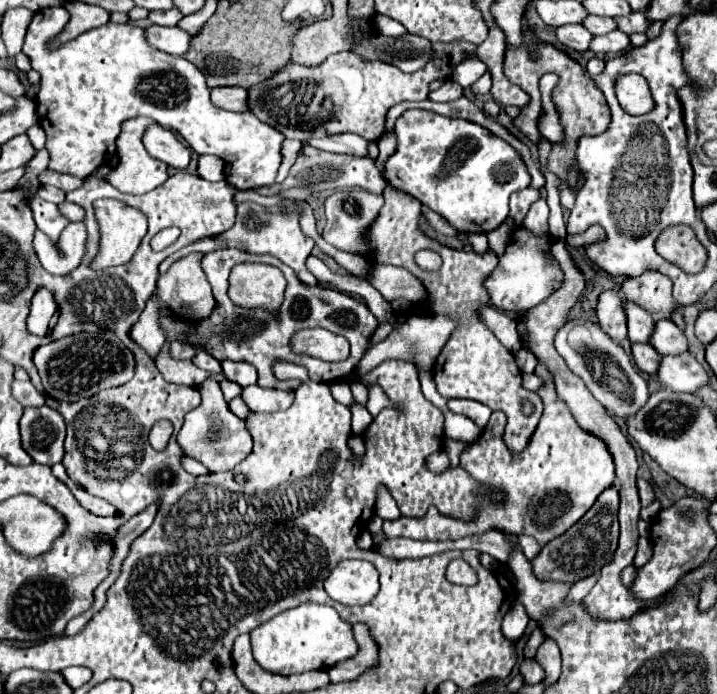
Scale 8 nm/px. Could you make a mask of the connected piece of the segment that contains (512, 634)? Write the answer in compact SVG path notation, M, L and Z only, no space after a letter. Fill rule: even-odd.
M516 602L502 618L502 634L508 638L508 640L518 640L524 630L526 630L526 624L528 624L528 614L526 614L526 608Z

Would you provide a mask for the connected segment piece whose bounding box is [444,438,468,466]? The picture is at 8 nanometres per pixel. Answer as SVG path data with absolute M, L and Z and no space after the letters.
M444 438L444 448L448 452L448 458L450 458L450 466L456 466L459 464L459 455L465 450L468 444L458 440L452 440L452 438Z

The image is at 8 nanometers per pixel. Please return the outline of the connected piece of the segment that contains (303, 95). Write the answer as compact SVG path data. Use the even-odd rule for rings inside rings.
M436 48L436 58L432 64L426 64L426 68L416 70L412 74L404 74L392 64L372 60L366 62L362 56L356 52L340 52L334 56L328 56L322 66L298 66L290 64L278 76L272 76L270 80L264 80L262 84L250 88L250 112L258 116L262 122L278 128L286 138L296 138L296 140L308 140L308 138L324 138L324 136L336 136L342 132L354 132L360 134L366 140L378 140L384 132L386 124L386 114L392 106L400 102L418 102L428 98L428 84L436 78L446 78L446 74L440 68L438 62L438 48Z

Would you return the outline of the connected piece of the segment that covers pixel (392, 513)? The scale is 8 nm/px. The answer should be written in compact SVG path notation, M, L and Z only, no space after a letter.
M380 490L380 498L378 498L378 516L384 520L394 520L400 516L400 510L394 502L394 498L390 496L388 490Z

